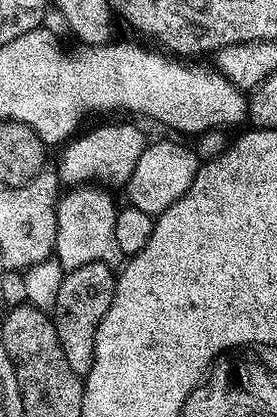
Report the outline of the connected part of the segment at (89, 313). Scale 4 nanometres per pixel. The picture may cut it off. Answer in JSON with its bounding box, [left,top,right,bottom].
[51,263,116,377]

